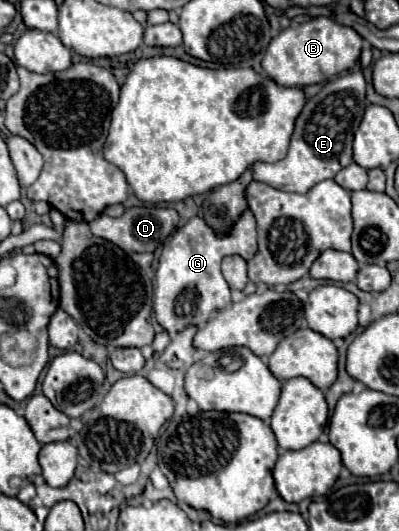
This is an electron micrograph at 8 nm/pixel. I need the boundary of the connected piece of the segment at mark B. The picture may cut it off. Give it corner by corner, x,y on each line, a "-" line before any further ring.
317,17
297,27
283,29
277,37
273,37
261,65
263,65
263,71
277,85
305,87
305,85
329,81
331,77
343,71
349,71
359,61
361,45
363,45
363,39
355,29
341,25
331,17

